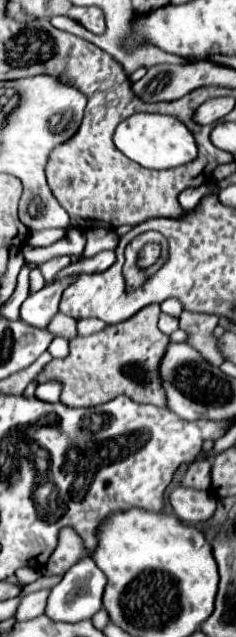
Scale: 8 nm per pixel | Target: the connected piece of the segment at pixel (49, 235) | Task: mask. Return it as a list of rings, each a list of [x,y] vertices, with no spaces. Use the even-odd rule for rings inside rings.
[[[56,228],[56,230],[42,230],[42,232],[32,232],[28,238],[30,246],[50,246],[66,236],[68,228]]]

